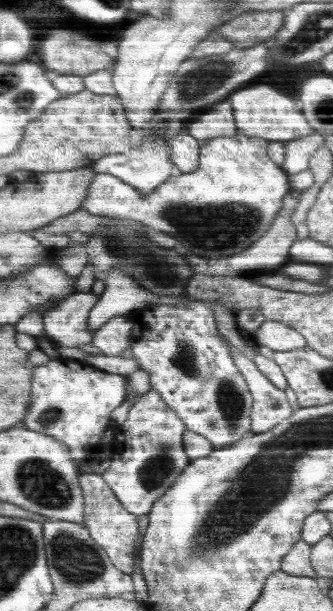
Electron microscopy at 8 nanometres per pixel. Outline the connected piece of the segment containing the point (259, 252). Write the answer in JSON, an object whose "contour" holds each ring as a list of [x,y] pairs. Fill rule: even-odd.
{"contour":[[[292,190],[286,195],[285,206],[269,230],[241,253],[227,256],[227,265],[237,271],[269,267],[278,270],[289,260],[289,248],[297,240],[296,229],[291,223],[291,212],[299,202],[301,192]]]}

